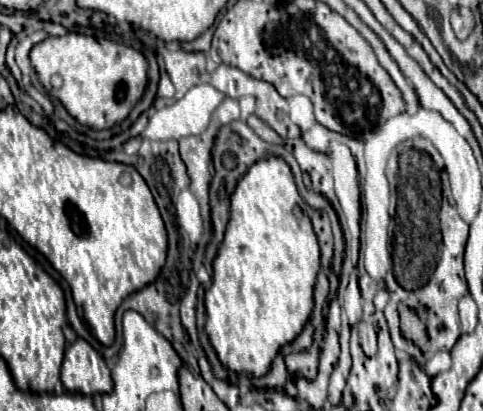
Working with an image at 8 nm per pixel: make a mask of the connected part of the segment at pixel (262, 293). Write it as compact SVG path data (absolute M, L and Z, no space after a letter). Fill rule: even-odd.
M264 158L264 162L256 162L256 166L240 178L236 194L232 194L232 218L214 262L212 286L206 292L206 332L220 362L230 372L256 378L264 376L278 350L304 330L314 308L312 294L320 270L320 248L308 216L304 214L302 220L294 218L292 208L296 204L300 206L302 198L296 190L290 166L282 158Z

